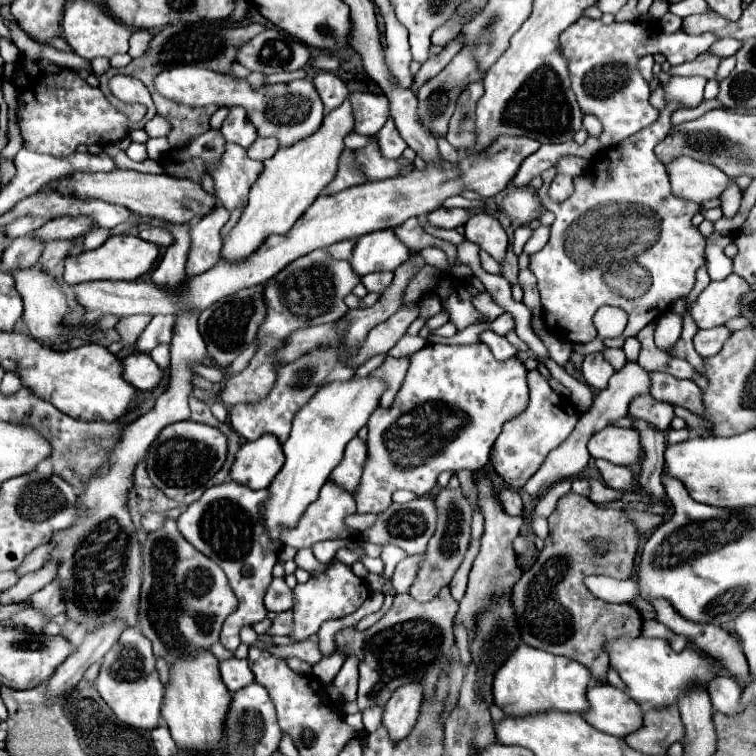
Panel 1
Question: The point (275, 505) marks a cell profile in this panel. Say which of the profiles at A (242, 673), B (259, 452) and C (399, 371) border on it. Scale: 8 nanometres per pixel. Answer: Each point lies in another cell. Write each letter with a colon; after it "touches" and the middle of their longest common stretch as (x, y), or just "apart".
A: apart
B: touches (281, 466)
C: touches (383, 383)

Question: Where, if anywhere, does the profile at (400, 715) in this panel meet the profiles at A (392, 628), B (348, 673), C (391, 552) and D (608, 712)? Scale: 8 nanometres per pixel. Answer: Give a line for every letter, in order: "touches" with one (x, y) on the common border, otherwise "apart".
A: touches (405, 684)
B: apart
C: apart
D: apart

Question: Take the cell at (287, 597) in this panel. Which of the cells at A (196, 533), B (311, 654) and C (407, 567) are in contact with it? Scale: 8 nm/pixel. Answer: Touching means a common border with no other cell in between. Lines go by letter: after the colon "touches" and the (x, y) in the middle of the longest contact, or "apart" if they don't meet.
A: touches (265, 594)
B: apart
C: apart

